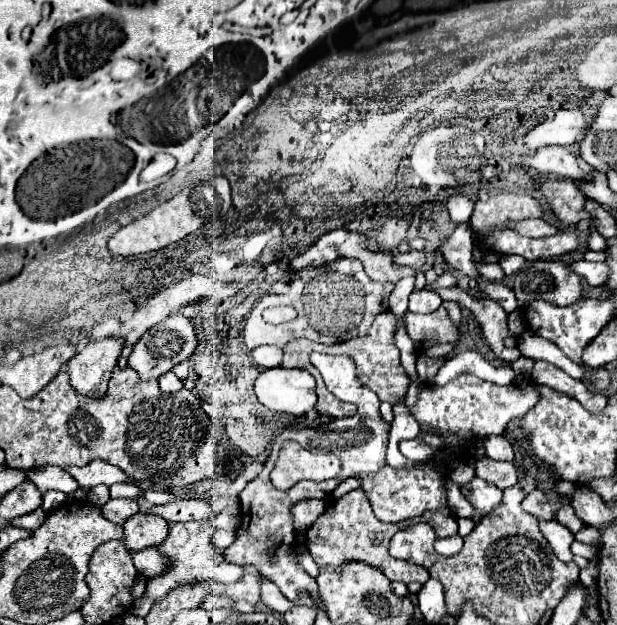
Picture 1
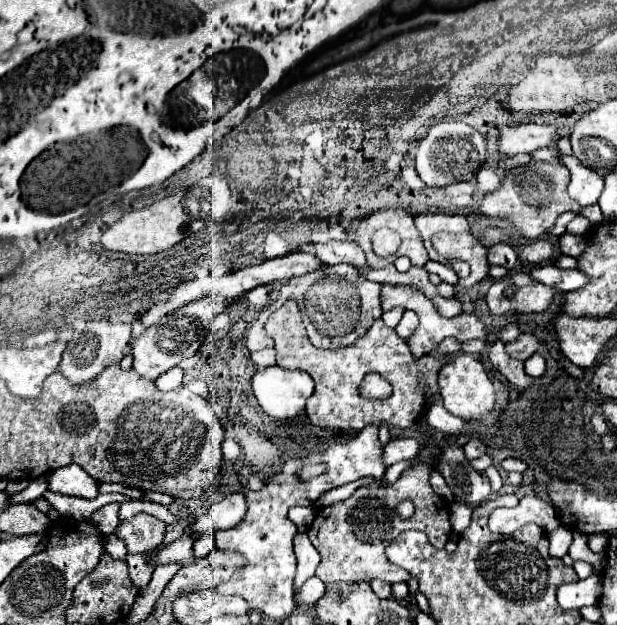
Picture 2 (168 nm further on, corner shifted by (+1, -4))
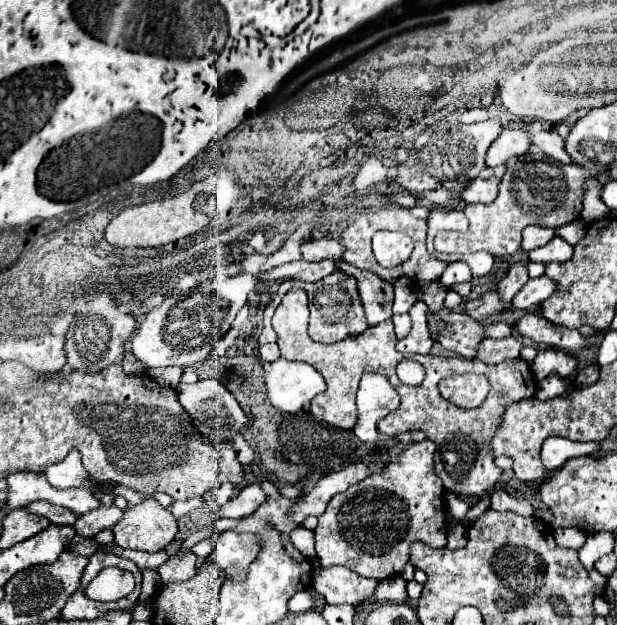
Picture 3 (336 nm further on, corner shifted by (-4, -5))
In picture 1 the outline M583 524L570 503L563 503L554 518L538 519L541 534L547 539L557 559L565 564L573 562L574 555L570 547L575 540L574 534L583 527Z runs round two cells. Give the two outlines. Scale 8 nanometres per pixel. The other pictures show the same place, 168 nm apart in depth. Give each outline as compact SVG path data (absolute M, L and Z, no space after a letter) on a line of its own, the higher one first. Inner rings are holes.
M563 503L555 514L556 521L567 527L571 533L577 533L583 527L583 521L577 517L570 503Z
M556 518L550 520L538 519L538 526L541 534L545 536L549 546L551 546L552 551L555 552L557 559L560 559L565 564L571 564L574 555L570 547L575 540L574 533L571 533L559 521L556 521Z

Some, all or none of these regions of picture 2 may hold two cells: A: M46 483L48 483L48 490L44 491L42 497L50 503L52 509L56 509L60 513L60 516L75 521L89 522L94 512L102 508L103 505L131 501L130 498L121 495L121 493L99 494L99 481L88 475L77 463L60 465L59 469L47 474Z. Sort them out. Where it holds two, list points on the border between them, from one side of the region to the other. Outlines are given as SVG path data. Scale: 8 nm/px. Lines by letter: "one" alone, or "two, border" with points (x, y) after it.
A: two, border (48, 490), (84, 496), (86, 498), (98, 495)

